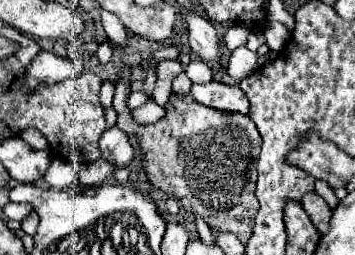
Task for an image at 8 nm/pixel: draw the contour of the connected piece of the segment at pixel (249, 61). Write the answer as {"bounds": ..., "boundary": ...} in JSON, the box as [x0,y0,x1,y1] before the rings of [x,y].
{"bounds":[227,46,259,80],"boundary":[[[239,46],[233,50],[233,54],[229,58],[227,74],[233,76],[235,80],[241,80],[241,78],[245,78],[257,70],[257,66],[259,66],[257,60],[259,60],[257,52],[251,52],[247,46]]]}

